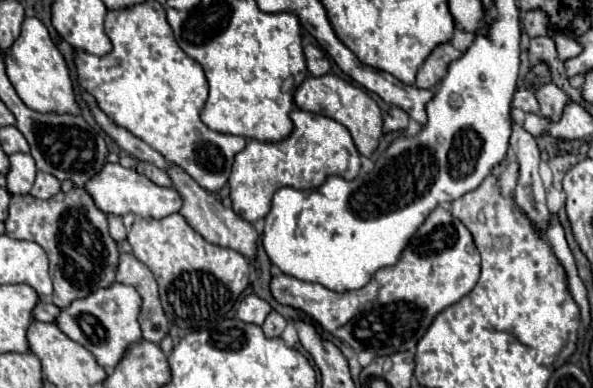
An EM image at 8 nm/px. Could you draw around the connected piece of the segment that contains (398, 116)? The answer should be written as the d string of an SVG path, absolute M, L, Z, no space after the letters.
M391 107L389 113L387 113L387 117L385 117L383 131L385 133L387 131L401 131L401 129L407 127L407 123L409 123L409 115L403 109L399 109L399 107Z

